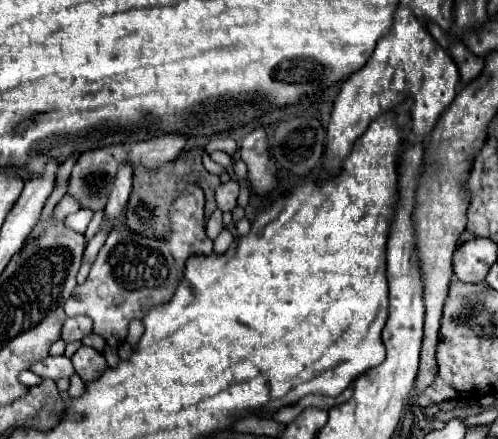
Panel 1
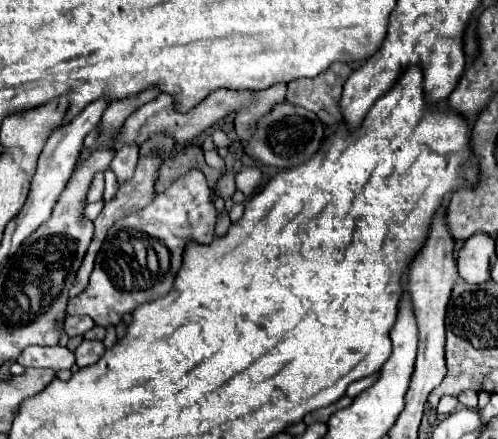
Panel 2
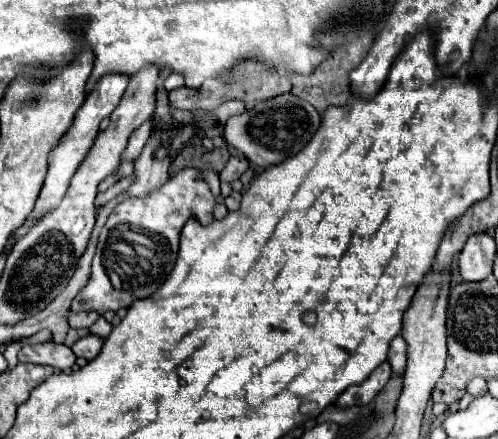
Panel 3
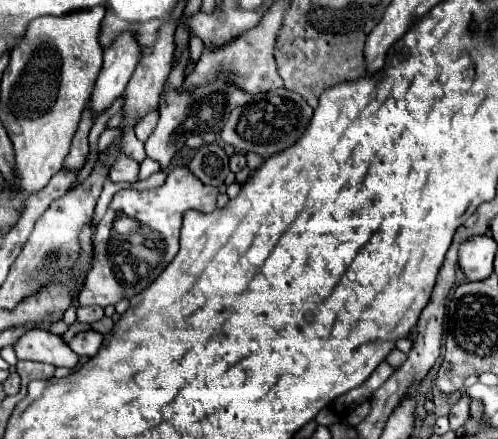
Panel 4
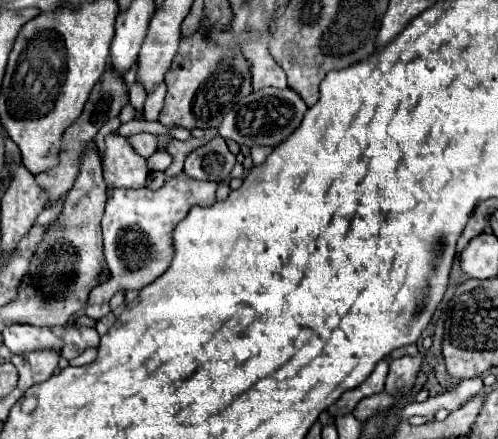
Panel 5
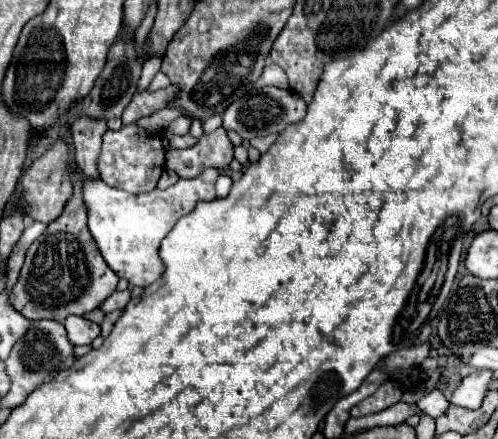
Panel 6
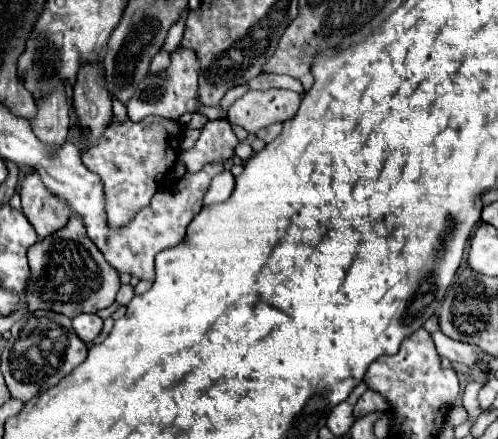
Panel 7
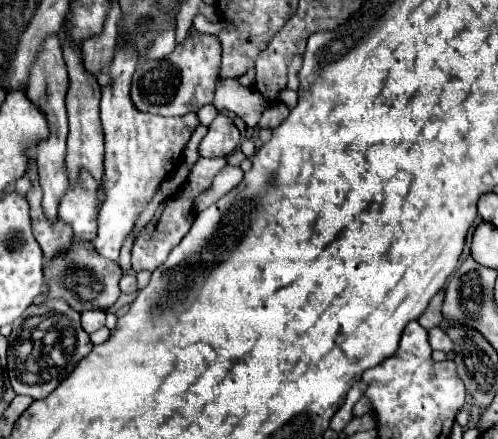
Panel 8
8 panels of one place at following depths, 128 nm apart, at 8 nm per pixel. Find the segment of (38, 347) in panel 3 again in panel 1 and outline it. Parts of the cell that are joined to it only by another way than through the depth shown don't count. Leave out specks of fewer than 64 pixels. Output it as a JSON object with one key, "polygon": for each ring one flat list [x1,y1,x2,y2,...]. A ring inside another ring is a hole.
{"polygon":[[46,356,38,362,34,362,30,366,30,370,34,374,38,374,40,378,52,378,52,380,58,380,58,378,70,378,74,374,74,366,72,366,72,360,68,356]]}

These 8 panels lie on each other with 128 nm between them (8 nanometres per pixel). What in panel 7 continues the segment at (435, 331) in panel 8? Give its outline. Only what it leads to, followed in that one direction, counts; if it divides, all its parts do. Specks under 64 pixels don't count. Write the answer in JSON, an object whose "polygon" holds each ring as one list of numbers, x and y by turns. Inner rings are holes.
{"polygon":[[434,332,432,334,432,340,436,344,436,350,440,356,446,356,450,362,458,362,458,364,464,364,464,366,470,366,474,362,478,362,480,358,474,354,472,346,470,344,464,344,464,342,456,342,452,338,448,338,446,334,442,332]]}

